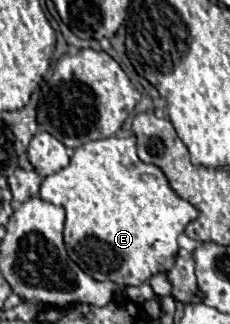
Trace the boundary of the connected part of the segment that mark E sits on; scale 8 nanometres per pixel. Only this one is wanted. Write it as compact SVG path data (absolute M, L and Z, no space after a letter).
M110 136L78 146L64 170L42 180L38 196L66 210L64 244L68 256L94 280L112 280L118 286L138 286L154 274L166 272L166 268L174 264L178 236L184 232L186 224L198 216L198 210L168 186L168 180L158 166L142 164L142 160L138 160L134 136Z

